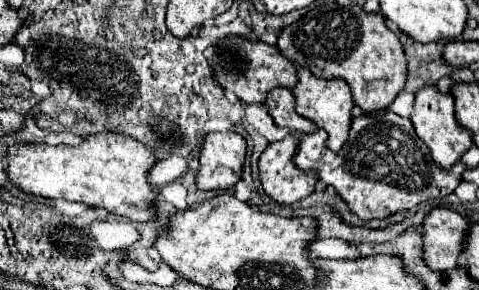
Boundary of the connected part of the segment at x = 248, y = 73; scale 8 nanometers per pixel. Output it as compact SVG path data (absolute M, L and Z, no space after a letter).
M229 34L221 38L217 44L217 54L211 64L213 80L221 84L221 88L231 90L239 96L245 104L261 104L265 100L265 94L277 86L293 88L297 84L297 72L295 66L281 56L277 46L269 46L261 40L247 40L245 36Z

